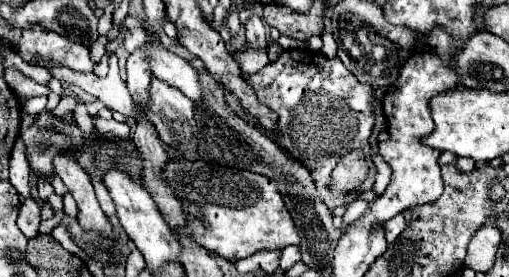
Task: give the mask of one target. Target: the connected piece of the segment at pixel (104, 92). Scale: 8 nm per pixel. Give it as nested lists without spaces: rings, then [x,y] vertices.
[[[113,53],[109,59],[113,59],[113,64],[109,65],[108,76],[98,78],[96,74],[80,74],[80,72],[72,72],[68,68],[52,68],[52,76],[56,76],[58,80],[66,80],[70,84],[80,86],[82,90],[86,90],[88,94],[92,94],[94,98],[98,98],[106,108],[120,112],[126,118],[134,118],[138,120],[138,106],[134,104],[126,82],[120,78],[118,57]]]

